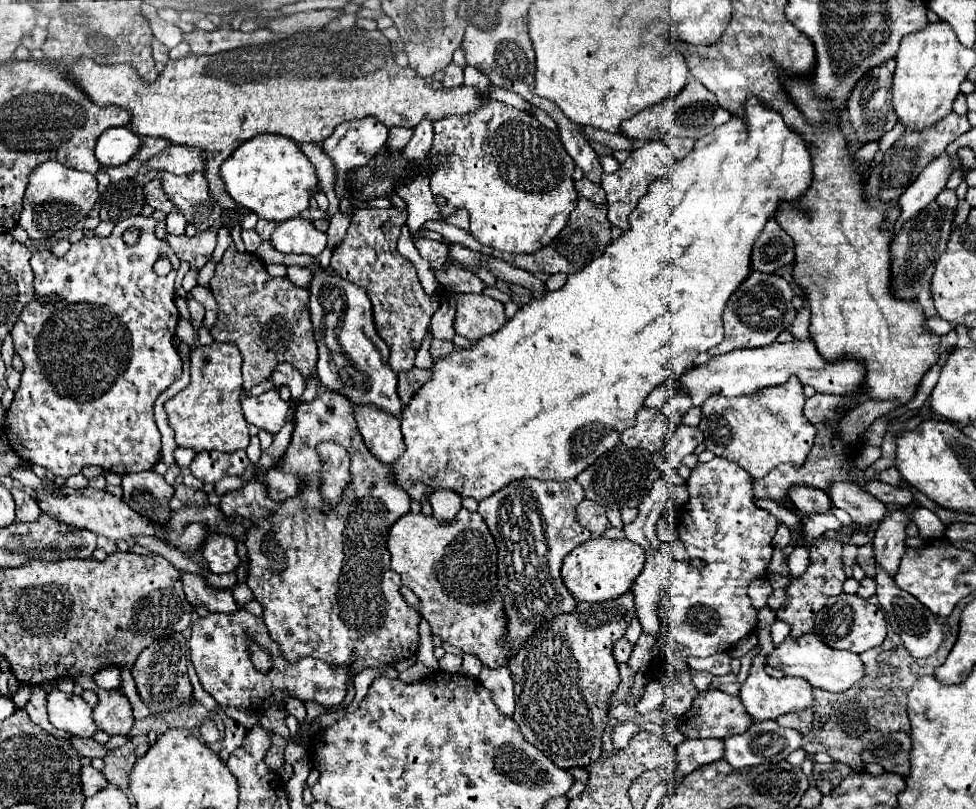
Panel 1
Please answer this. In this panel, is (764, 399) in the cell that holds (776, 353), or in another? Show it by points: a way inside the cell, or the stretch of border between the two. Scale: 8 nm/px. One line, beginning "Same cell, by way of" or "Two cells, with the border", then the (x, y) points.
Two cells, with the border (746, 395), (751, 395), (756, 391), (760, 391), (760, 389), (764, 389), (764, 387), (782, 385), (782, 383), (786, 383), (790, 379)

